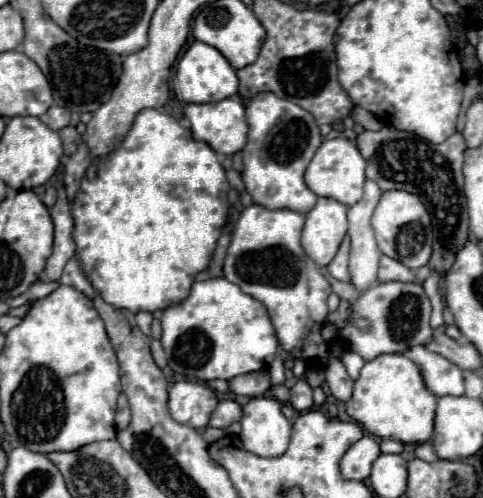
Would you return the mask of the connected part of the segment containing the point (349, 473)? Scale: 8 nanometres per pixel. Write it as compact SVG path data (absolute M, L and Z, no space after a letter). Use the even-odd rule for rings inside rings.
M374 436L360 438L340 460L340 470L344 478L352 480L366 480L370 476L374 460L380 456L380 446Z

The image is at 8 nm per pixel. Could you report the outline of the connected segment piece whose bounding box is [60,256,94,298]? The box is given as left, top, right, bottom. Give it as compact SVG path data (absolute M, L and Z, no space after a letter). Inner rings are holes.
M74 256L74 258L66 264L64 274L62 274L62 278L60 278L60 284L74 286L74 288L78 288L80 292L84 292L88 298L94 298L94 288L92 288L92 284L88 282L88 278L84 276L82 264L80 264L78 256Z

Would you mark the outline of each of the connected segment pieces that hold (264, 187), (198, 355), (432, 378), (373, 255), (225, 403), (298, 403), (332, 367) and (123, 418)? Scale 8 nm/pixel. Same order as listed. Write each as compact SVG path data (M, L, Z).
M260 92L246 104L246 120L250 124L250 134L248 144L242 150L242 180L254 204L266 206L270 210L288 208L302 214L310 212L318 196L306 186L304 170L322 144L314 116L300 106L278 98L272 92Z
M222 276L194 282L190 296L178 306L166 308L160 322L168 366L188 380L232 380L240 374L264 370L278 350L278 338L266 308Z
M412 346L404 352L410 360L414 360L424 374L424 382L428 390L436 396L462 396L464 394L464 372L442 358L440 354L428 352L424 346Z
M366 180L362 188L362 200L348 208L348 234L352 240L350 248L350 276L358 290L370 288L376 282L378 262L382 252L376 246L374 230L370 226L372 214L382 198L382 190L374 180Z
M222 398L210 418L210 426L226 430L232 422L238 422L240 418L242 418L242 406L234 398Z
M298 380L292 386L290 402L298 412L308 412L312 408L312 388L306 384L306 380Z
M334 360L326 366L326 384L332 392L332 396L340 402L348 402L350 400L350 394L352 394L352 388L354 388L354 382L352 378L346 374L346 368L342 362Z
M120 394L118 398L118 410L116 410L116 428L124 430L130 422L130 408L128 408L128 398L126 394Z

